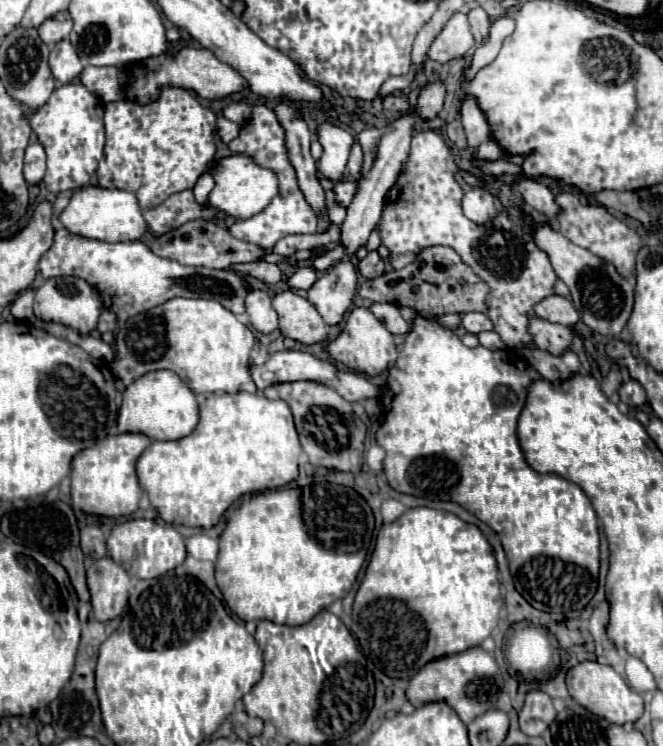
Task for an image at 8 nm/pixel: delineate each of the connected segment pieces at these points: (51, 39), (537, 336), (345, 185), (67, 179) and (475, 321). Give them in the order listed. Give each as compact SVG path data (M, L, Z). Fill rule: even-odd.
M60 11L58 15L46 19L46 23L42 23L38 27L42 41L48 45L54 45L54 43L66 39L70 35L70 31L72 31L72 19L70 19L68 11Z
M530 315L528 329L534 335L534 343L552 355L562 355L572 345L572 337L574 337L572 329L564 325L550 323L550 321L538 319L536 315Z
M340 179L338 183L334 183L332 187L334 195L336 195L336 203L342 205L342 207L348 207L352 197L354 197L354 191L356 191L356 183L350 181L350 179Z
M76 81L56 87L54 95L50 95L50 99L30 119L30 125L48 155L48 169L44 175L44 185L48 191L60 193L80 189L90 183L90 177L96 173L98 161L102 159L106 139L102 115L104 103Z
M472 311L472 313L464 313L462 315L462 327L468 331L468 333L480 333L480 331L490 331L492 329L492 321L480 313L480 311Z

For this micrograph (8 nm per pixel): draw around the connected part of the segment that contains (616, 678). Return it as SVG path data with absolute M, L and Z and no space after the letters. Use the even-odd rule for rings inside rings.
M584 661L572 667L566 675L566 687L574 701L586 707L590 713L608 719L610 723L634 723L644 713L644 701L610 665L600 665L596 661Z

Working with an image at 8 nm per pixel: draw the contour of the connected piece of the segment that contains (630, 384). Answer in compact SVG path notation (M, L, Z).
M626 379L622 383L622 387L618 389L618 395L620 395L622 403L626 403L632 409L638 409L638 407L642 407L646 403L646 391L634 379Z

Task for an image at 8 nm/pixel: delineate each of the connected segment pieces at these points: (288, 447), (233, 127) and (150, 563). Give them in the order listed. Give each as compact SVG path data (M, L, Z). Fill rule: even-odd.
M212 393L200 405L196 429L178 441L152 441L136 463L140 487L146 491L152 507L166 523L210 529L222 513L244 493L278 489L298 477L298 457L302 453L294 419L286 401L272 401L256 393Z
M220 117L218 123L216 123L216 129L218 129L220 139L222 139L224 143L230 143L232 139L236 139L236 137L240 135L242 125L240 125L240 123L234 123L234 121L228 121L228 119L224 119L224 117Z
M132 519L116 525L108 537L108 553L116 563L140 579L154 579L176 569L186 559L184 537L172 525L158 525L152 519Z

